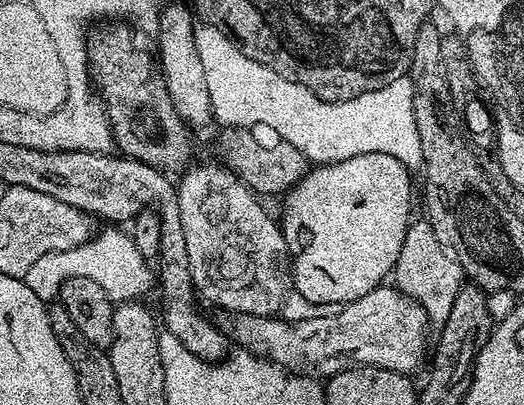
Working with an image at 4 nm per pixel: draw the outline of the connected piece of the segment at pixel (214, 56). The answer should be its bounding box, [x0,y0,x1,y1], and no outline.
[194,26,422,170]

